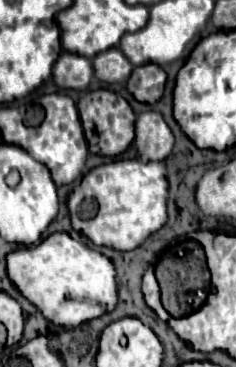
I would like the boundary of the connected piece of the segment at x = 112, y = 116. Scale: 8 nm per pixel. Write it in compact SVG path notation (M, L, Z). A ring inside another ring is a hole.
M104 88L88 92L84 98L78 100L78 112L92 154L114 158L120 156L134 142L134 112L120 94Z

